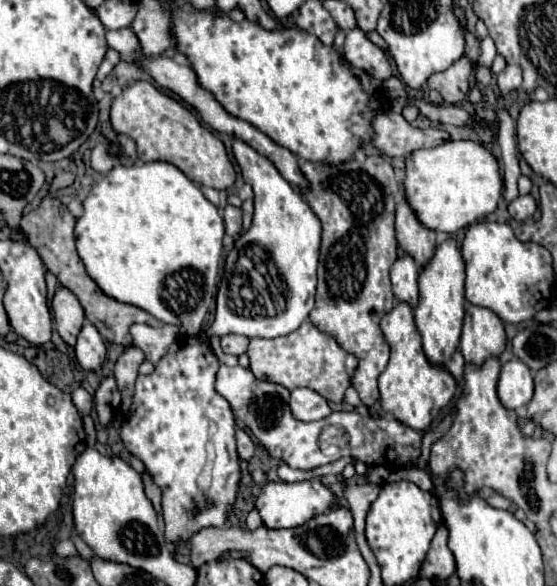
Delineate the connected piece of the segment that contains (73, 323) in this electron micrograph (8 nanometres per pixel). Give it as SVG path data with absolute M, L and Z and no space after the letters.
M63 286L57 288L53 298L53 312L55 312L55 324L59 336L69 344L75 346L77 334L85 322L85 314L77 298Z

